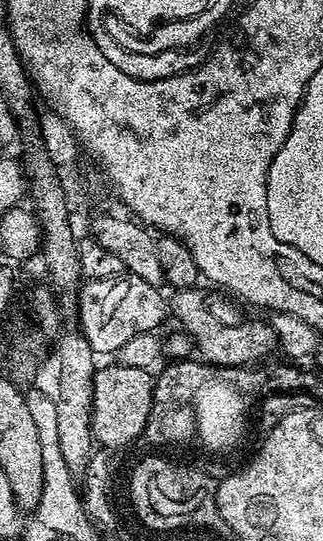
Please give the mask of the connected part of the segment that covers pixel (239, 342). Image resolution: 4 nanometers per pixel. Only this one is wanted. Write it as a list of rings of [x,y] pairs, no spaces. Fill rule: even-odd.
[[[200,287],[175,290],[168,301],[168,311],[179,322],[183,330],[191,336],[199,358],[206,364],[220,367],[250,367],[262,363],[273,349],[279,348],[278,336],[274,328],[265,320],[246,321],[239,319],[236,323],[222,323],[213,308],[206,303],[206,295]]]

